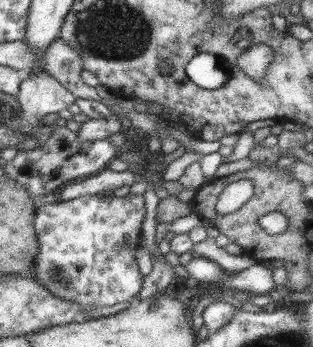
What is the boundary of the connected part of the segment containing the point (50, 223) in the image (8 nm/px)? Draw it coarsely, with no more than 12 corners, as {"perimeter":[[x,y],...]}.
{"perimeter":[[141,195],[36,205],[33,274],[79,315],[134,305]]}

